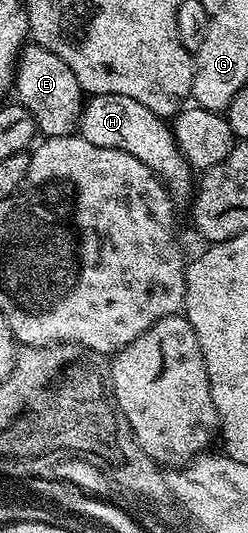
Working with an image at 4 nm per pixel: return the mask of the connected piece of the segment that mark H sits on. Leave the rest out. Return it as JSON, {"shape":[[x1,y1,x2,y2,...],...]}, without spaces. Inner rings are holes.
{"shape":[[122,94,89,95,80,114,78,132,86,142,94,142,94,146,134,154,138,162,145,164,159,180,164,181,177,201,187,201,193,195,194,169,176,145,175,134,161,117,142,106,142,102,134,102,134,98,126,98]]}

